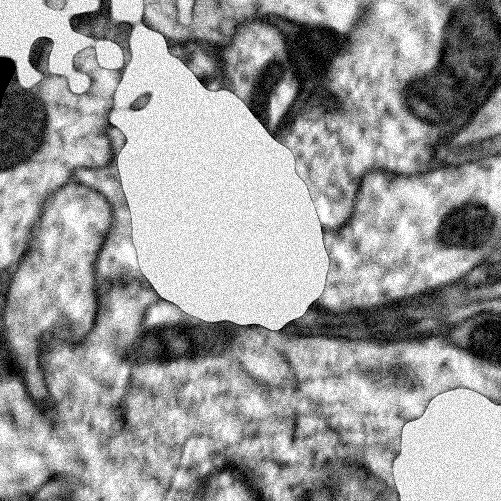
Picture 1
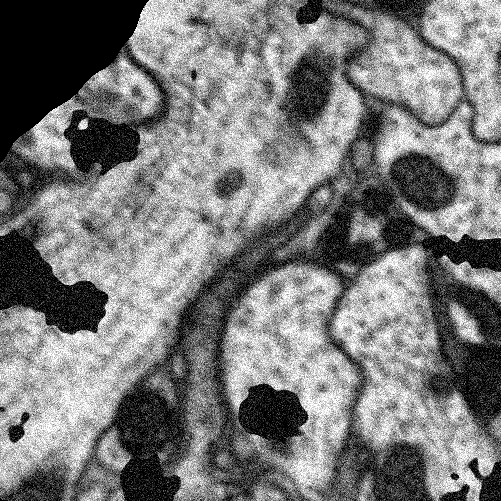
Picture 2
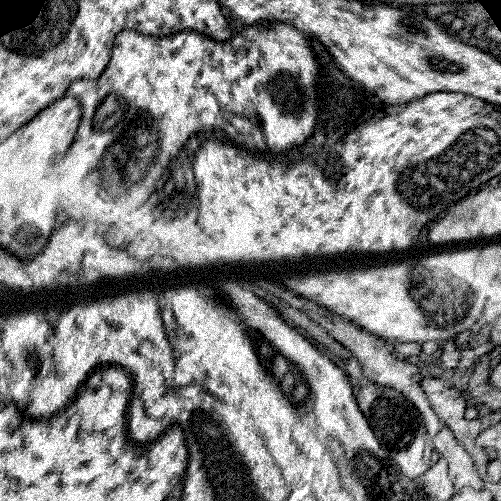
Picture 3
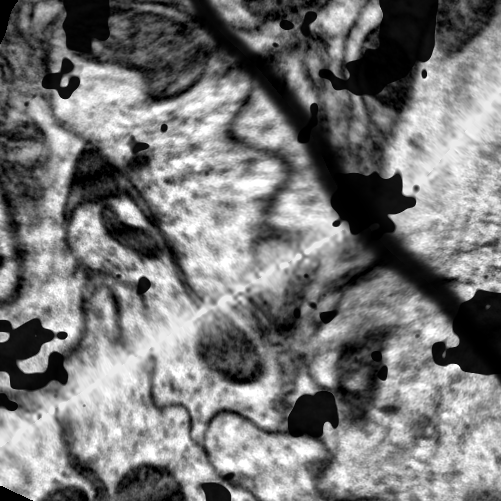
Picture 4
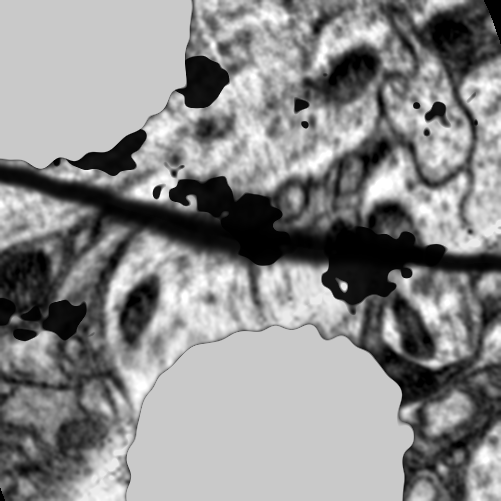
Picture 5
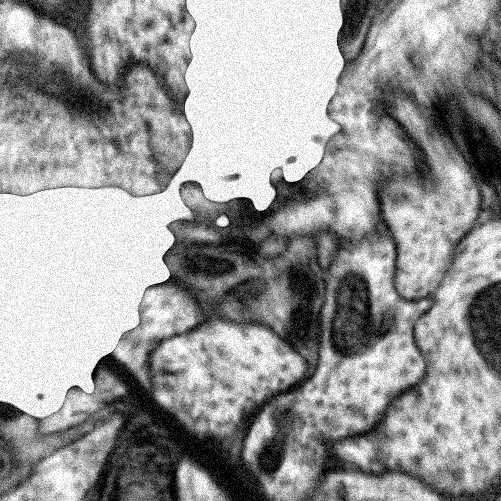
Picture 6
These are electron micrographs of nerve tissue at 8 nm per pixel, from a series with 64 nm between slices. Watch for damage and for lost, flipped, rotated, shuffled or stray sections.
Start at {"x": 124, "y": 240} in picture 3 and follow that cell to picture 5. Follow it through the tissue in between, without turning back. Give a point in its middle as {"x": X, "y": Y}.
{"x": 354, "y": 171}

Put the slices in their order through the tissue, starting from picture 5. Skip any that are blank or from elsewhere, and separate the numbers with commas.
5, 2, 4, 1, 6, 3

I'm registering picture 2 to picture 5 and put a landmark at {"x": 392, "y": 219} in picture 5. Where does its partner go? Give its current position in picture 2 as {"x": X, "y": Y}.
{"x": 413, "y": 165}

